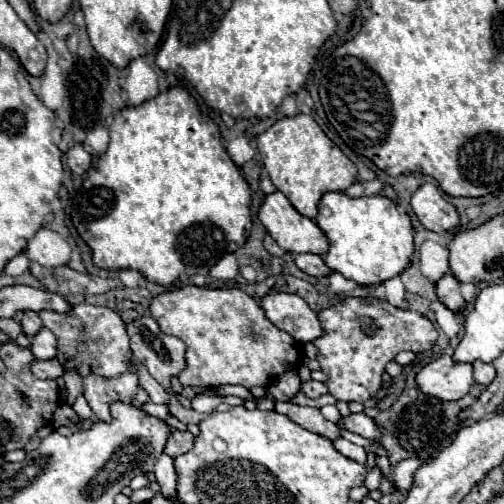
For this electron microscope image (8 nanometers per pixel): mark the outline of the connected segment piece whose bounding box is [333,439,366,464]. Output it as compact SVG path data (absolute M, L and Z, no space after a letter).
M337 439L333 441L333 445L340 452L344 454L346 458L350 460L356 460L358 464L366 464L366 450L362 446L358 446L349 442L348 440Z

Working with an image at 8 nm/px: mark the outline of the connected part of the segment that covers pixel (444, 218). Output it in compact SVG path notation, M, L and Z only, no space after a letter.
M422 184L412 196L412 210L420 224L432 232L446 232L460 222L456 208L446 202L434 184Z

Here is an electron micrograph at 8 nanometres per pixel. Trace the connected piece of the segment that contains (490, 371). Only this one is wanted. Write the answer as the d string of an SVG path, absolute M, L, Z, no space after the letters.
M476 360L472 366L474 366L474 380L476 380L478 384L488 386L488 384L494 380L496 370L494 370L494 366L492 366L492 364L484 364L484 362Z

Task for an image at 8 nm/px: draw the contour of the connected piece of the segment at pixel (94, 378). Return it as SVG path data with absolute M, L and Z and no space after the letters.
M126 372L116 378L102 378L98 374L88 374L84 378L84 398L94 410L94 416L104 422L112 420L110 404L116 400L132 400L136 388L138 377L133 372Z

